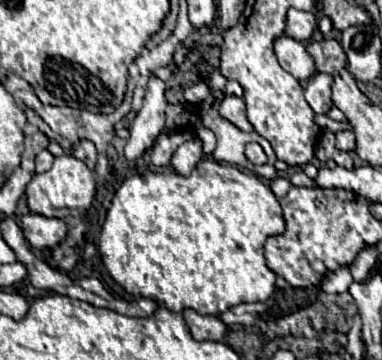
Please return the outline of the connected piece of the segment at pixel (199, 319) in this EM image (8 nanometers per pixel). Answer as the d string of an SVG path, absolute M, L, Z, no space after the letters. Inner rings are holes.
M186 309L182 317L186 319L190 333L196 341L222 341L228 335L228 327L218 317L198 315L192 309Z

